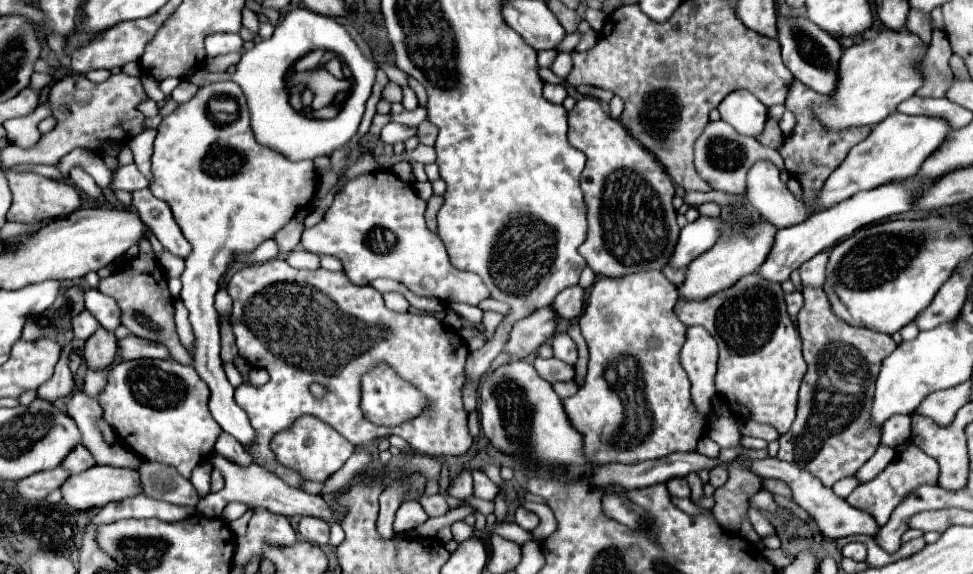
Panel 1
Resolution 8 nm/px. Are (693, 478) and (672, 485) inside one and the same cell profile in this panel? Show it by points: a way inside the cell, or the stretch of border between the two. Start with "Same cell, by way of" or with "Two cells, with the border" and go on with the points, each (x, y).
Two cells, with the border (686, 477), (691, 489), (690, 498)

